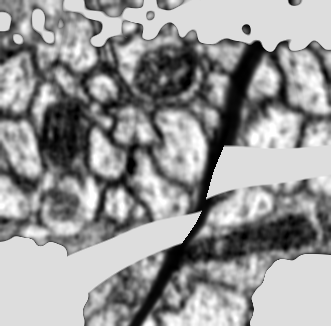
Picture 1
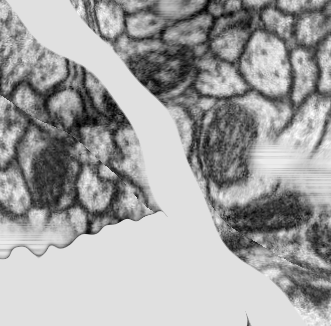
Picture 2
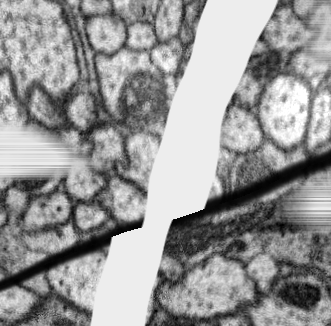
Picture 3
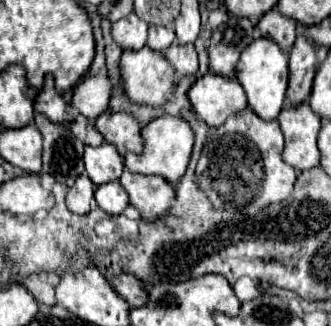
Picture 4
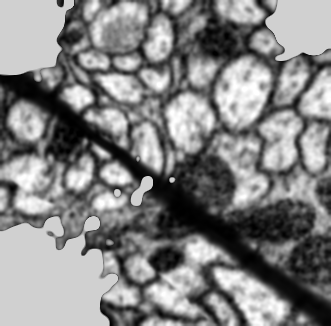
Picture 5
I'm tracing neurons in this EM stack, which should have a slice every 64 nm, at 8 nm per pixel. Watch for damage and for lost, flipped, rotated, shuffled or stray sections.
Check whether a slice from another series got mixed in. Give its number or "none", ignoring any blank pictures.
none

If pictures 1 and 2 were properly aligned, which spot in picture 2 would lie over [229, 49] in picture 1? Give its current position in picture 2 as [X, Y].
[230, 41]

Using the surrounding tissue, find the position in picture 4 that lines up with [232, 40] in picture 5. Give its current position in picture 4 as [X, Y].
[246, 30]

